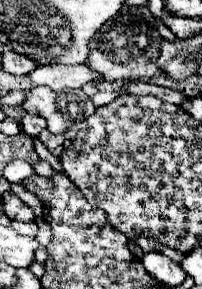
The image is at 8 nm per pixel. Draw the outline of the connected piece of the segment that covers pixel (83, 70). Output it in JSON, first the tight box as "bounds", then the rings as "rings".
{"bounds":[29,65,99,91],"rings":[[[37,65],[35,71],[29,73],[33,85],[47,85],[53,91],[63,91],[69,87],[81,87],[99,75],[91,71],[87,65]]]}

